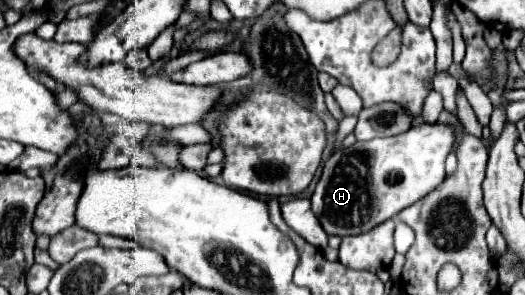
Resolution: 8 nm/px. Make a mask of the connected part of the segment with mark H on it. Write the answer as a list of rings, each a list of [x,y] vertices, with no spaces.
[[[422,122],[398,136],[372,138],[366,142],[356,142],[350,148],[338,148],[326,160],[326,164],[322,168],[322,176],[316,184],[312,198],[310,198],[312,212],[320,220],[326,234],[350,236],[350,234],[368,232],[374,226],[396,216],[400,210],[412,206],[414,202],[418,202],[420,198],[424,198],[428,192],[436,190],[442,184],[442,180],[446,178],[444,162],[446,162],[446,156],[454,150],[454,142],[456,142],[456,134],[450,124]]]

